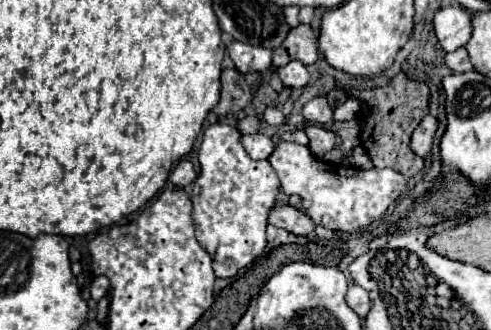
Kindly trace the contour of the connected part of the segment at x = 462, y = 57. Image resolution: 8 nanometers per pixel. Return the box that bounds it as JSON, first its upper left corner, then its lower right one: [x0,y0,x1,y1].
[445,47,473,73]

